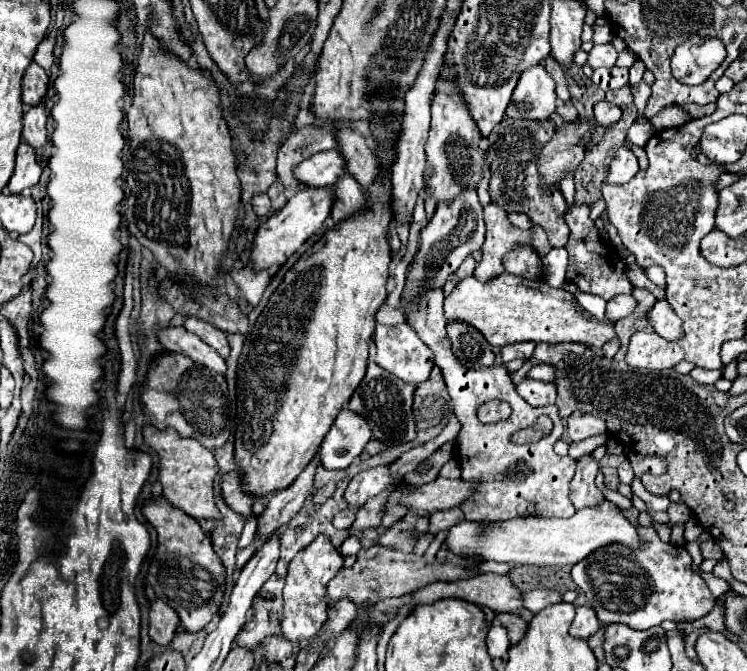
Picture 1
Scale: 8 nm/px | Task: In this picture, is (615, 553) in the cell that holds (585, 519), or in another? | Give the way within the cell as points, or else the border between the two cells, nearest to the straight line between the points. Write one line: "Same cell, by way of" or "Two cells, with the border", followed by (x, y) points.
Two cells, with the border (584, 560), (586, 556), (597, 551), (598, 548), (603, 548), (613, 543), (620, 543), (627, 547), (638, 549), (641, 547), (641, 542)

